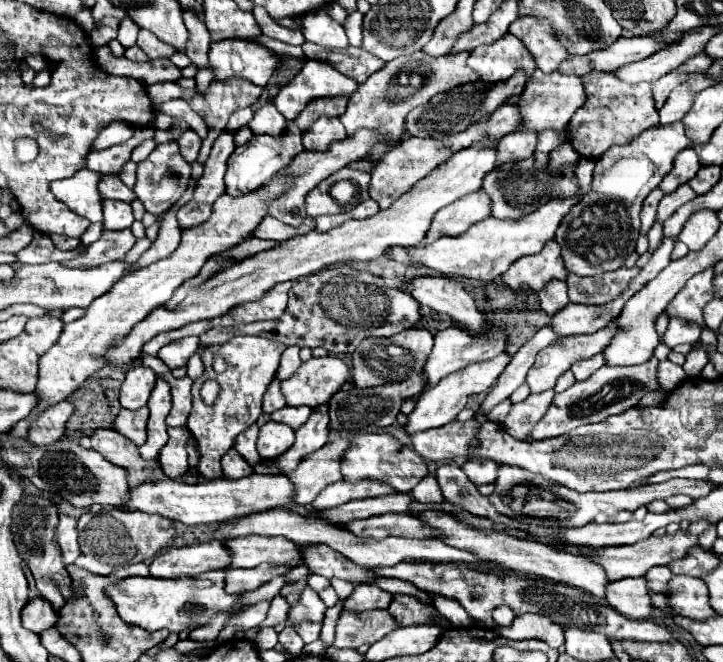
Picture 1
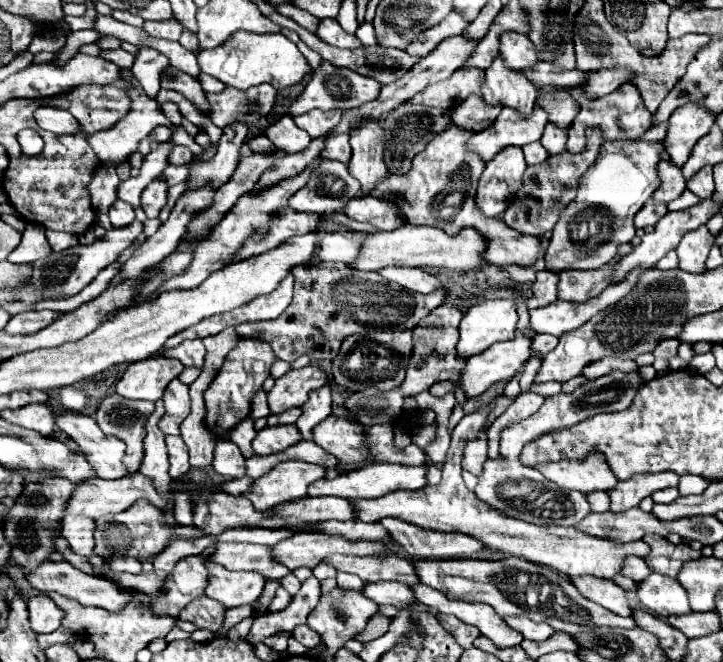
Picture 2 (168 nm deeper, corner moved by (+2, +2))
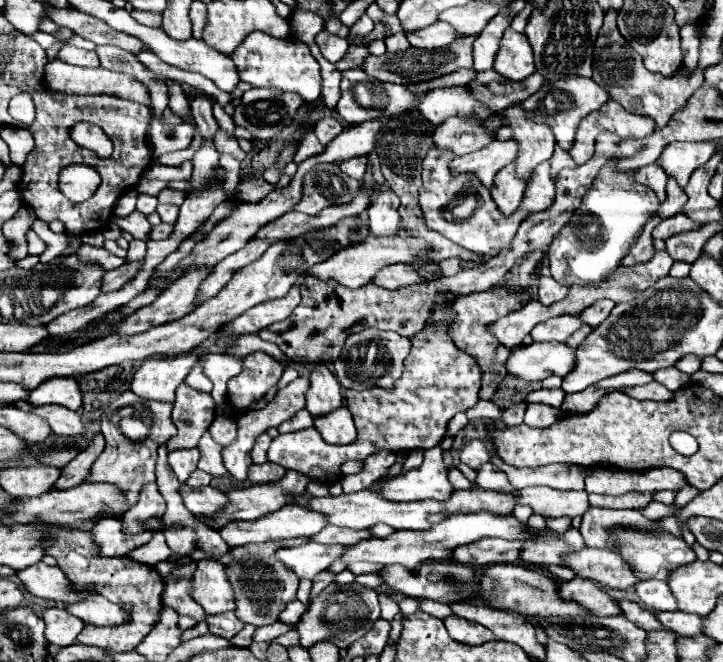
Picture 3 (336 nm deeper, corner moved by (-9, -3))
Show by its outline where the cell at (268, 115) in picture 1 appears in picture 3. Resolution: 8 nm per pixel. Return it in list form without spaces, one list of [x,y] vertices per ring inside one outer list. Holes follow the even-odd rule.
[[[308,131],[308,133],[304,135],[304,141],[300,141],[300,145],[298,145],[294,163],[302,163],[304,159],[314,157],[314,155],[320,155],[320,153],[324,153],[324,145],[320,145],[320,141],[316,141],[314,131]]]

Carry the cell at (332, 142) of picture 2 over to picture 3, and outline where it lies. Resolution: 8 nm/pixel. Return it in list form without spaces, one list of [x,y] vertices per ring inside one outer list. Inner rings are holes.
[[[352,157],[348,161],[342,161],[340,171],[358,179],[358,181],[362,181],[362,177],[366,173],[366,167],[368,167],[368,157]]]

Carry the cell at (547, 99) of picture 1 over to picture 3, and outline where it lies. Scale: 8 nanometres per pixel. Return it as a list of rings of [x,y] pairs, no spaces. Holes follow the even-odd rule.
[[[494,139],[490,145],[486,145],[484,149],[476,151],[476,153],[468,153],[464,157],[454,157],[450,161],[450,173],[452,175],[474,175],[476,179],[480,179],[482,185],[490,187],[494,181],[494,175],[506,167],[508,163],[512,163],[516,159],[518,153],[518,145],[516,141],[498,141]]]

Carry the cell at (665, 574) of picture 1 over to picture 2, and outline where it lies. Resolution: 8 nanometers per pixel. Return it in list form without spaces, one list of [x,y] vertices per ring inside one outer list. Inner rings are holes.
[[[633,556],[633,558],[625,560],[625,572],[621,572],[621,574],[627,576],[627,578],[631,578],[631,580],[635,580],[635,582],[639,584],[641,580],[645,580],[645,578],[651,574],[651,570],[649,570],[649,566],[645,564],[645,560]]]

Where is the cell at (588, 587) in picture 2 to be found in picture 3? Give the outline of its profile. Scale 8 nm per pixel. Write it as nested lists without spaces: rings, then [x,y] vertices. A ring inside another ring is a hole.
[[[572,579],[572,581],[562,581],[560,587],[560,597],[564,601],[574,601],[582,609],[586,609],[592,615],[598,617],[608,617],[608,615],[620,615],[620,607],[616,601],[610,599],[606,591],[602,591],[594,581],[588,579]]]

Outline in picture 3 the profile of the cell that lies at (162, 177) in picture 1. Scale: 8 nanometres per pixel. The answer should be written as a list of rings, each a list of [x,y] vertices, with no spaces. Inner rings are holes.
[[[158,205],[158,215],[164,223],[176,223],[178,205]]]

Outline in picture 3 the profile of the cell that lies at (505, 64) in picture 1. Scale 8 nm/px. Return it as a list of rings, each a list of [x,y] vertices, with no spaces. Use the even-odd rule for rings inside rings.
[[[518,105],[508,107],[506,111],[506,127],[500,129],[496,135],[500,141],[514,139],[520,145],[520,151],[516,155],[516,177],[524,183],[530,183],[534,169],[548,161],[554,153],[554,137],[552,131],[546,129],[546,125],[536,125],[534,121],[528,121],[524,117],[524,111]]]

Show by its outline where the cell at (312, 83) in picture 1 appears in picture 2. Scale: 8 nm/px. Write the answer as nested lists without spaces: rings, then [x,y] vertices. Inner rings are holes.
[[[323,60],[321,66],[317,70],[313,70],[311,80],[305,86],[305,90],[297,96],[295,102],[291,102],[289,114],[291,116],[299,116],[299,114],[309,112],[309,110],[315,110],[315,108],[319,108],[323,112],[333,110],[333,108],[339,108],[339,110],[357,108],[357,106],[363,106],[369,100],[375,100],[379,90],[381,90],[381,84],[377,80],[367,78],[367,76],[361,76],[361,74],[357,74],[353,70],[347,70],[347,68],[337,68],[337,66],[329,64],[327,60]]]

